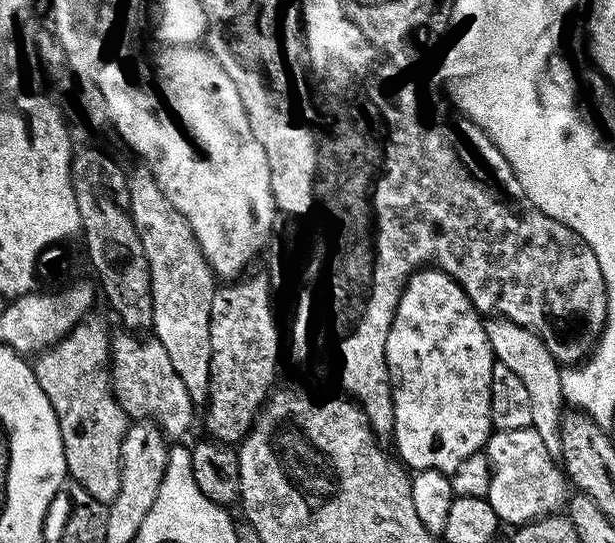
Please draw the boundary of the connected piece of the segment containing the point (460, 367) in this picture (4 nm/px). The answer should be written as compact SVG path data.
M420 269L408 279L407 285L403 289L403 295L399 298L399 304L387 334L385 357L387 358L389 379L393 384L391 387L391 401L395 409L393 440L395 439L396 445L399 446L398 458L412 472L435 470L450 473L455 471L457 465L461 465L461 461L465 461L471 455L480 454L486 448L487 441L493 434L491 426L491 374L493 373L493 365L497 360L491 351L489 337L486 335L484 324L480 312L475 310L471 300L463 292L463 288L450 275L446 275L445 272L438 269Z

